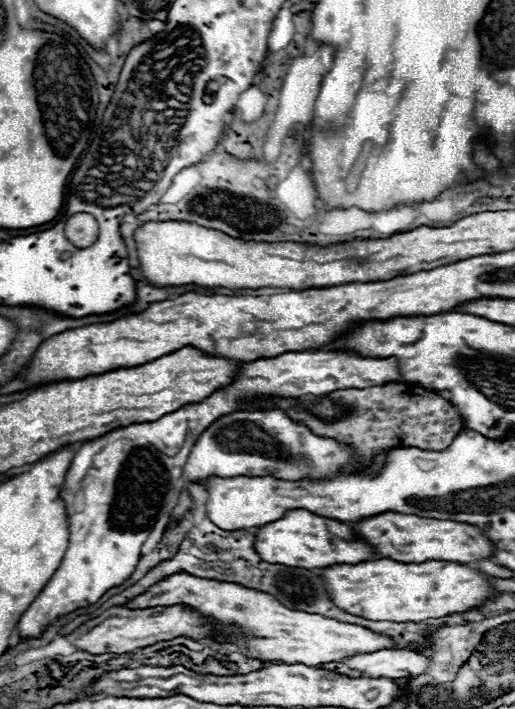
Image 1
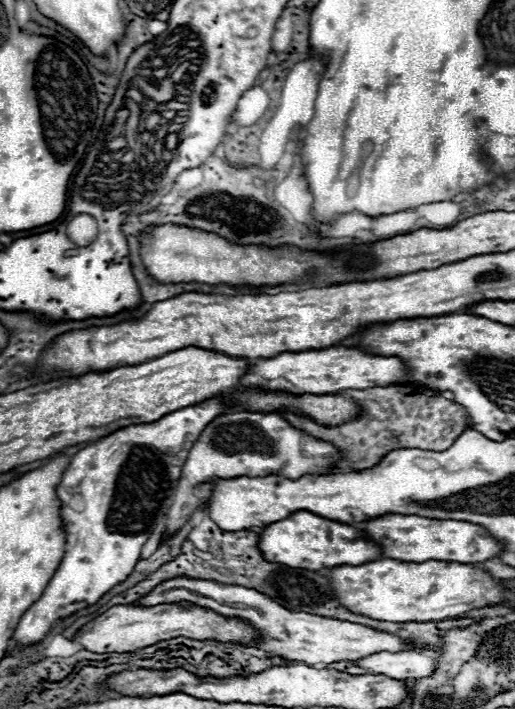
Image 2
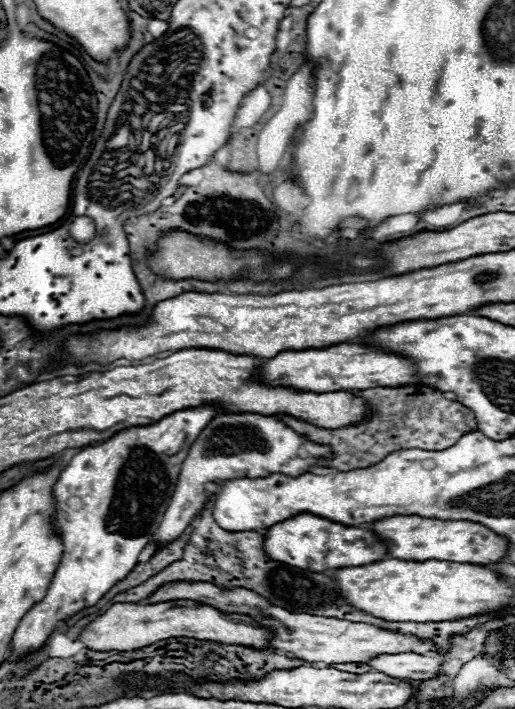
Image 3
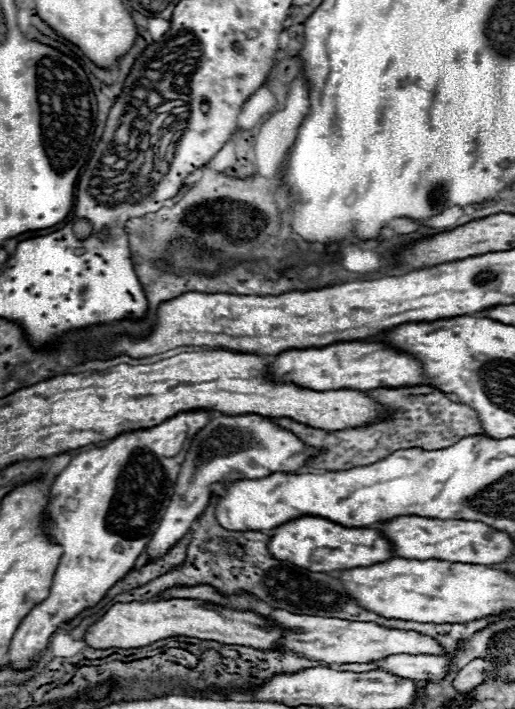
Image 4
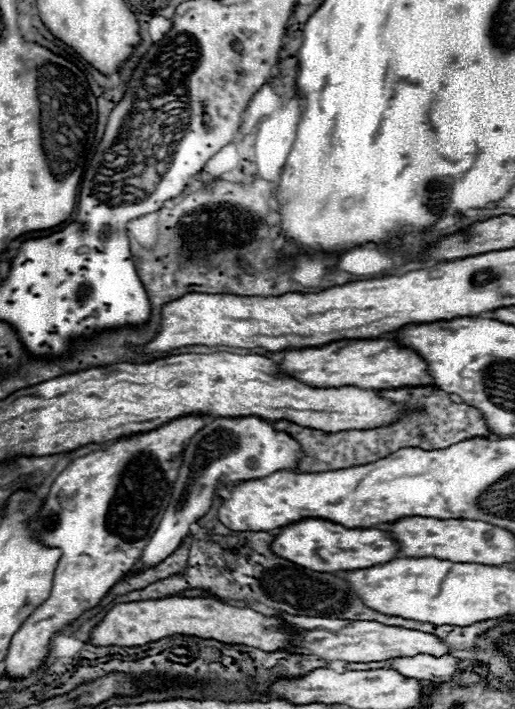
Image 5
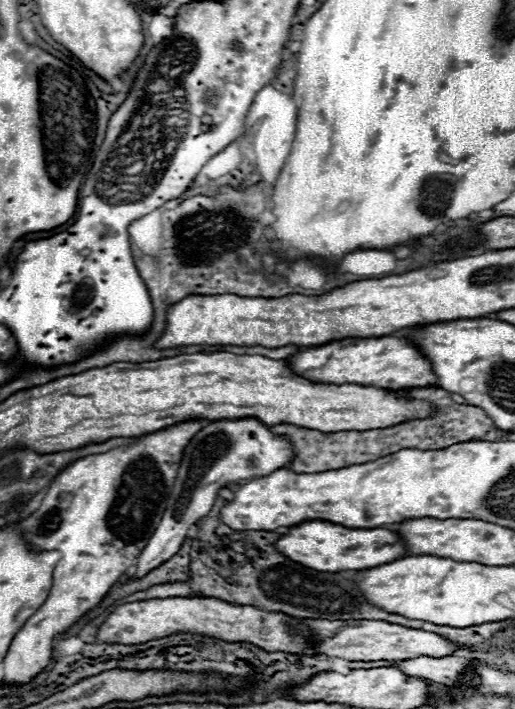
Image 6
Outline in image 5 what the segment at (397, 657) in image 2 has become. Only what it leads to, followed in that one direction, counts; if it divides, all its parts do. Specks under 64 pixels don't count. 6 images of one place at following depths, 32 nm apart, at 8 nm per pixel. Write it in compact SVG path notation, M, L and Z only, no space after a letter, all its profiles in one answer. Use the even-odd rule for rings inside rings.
M418 654L418 656L390 658L390 660L386 660L386 668L392 668L406 678L446 682L454 676L454 672L458 672L458 658L454 658L452 654L444 654L440 658L428 656L428 654Z

